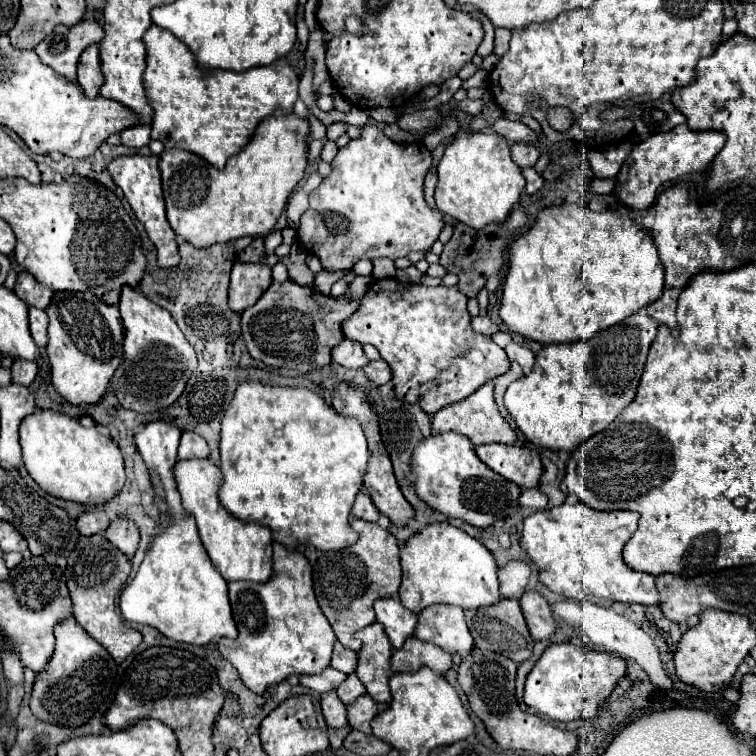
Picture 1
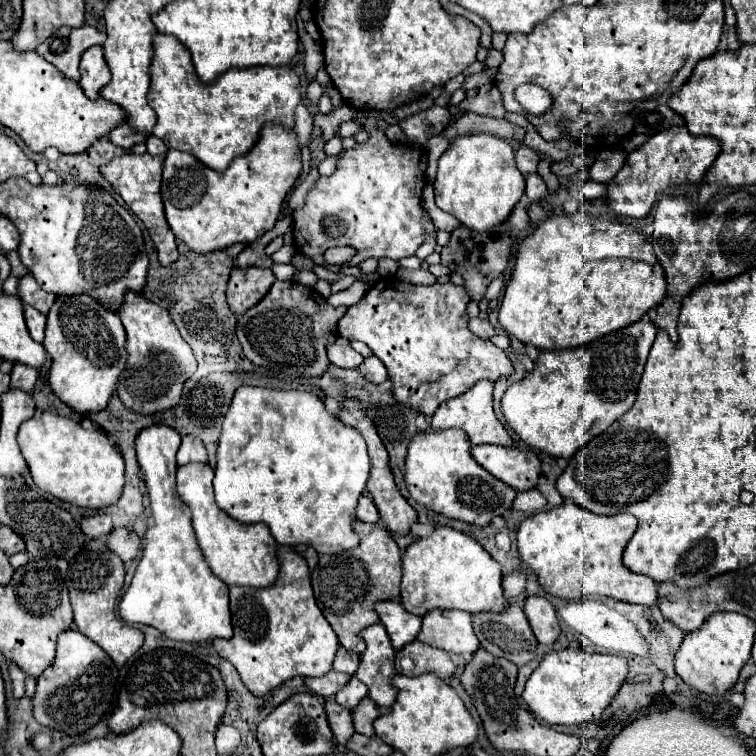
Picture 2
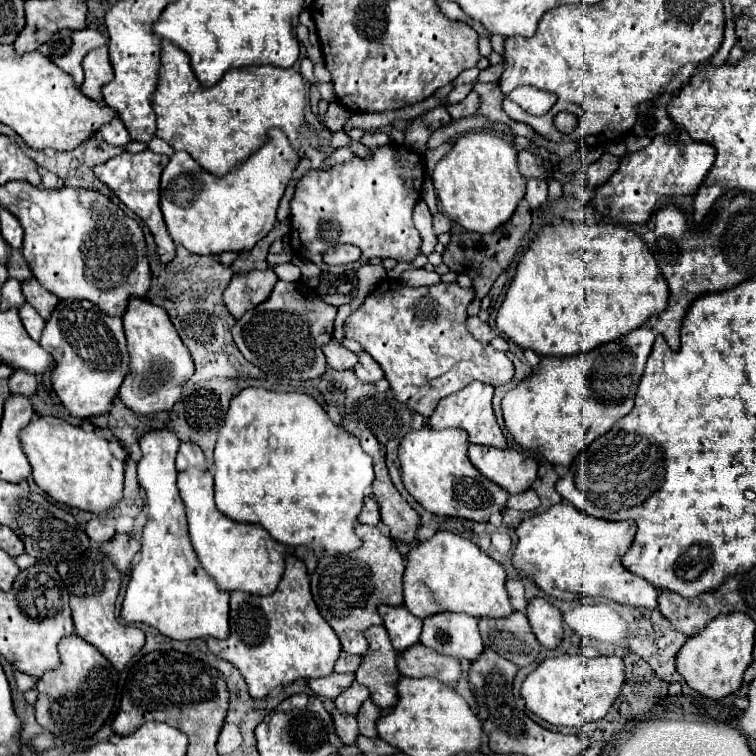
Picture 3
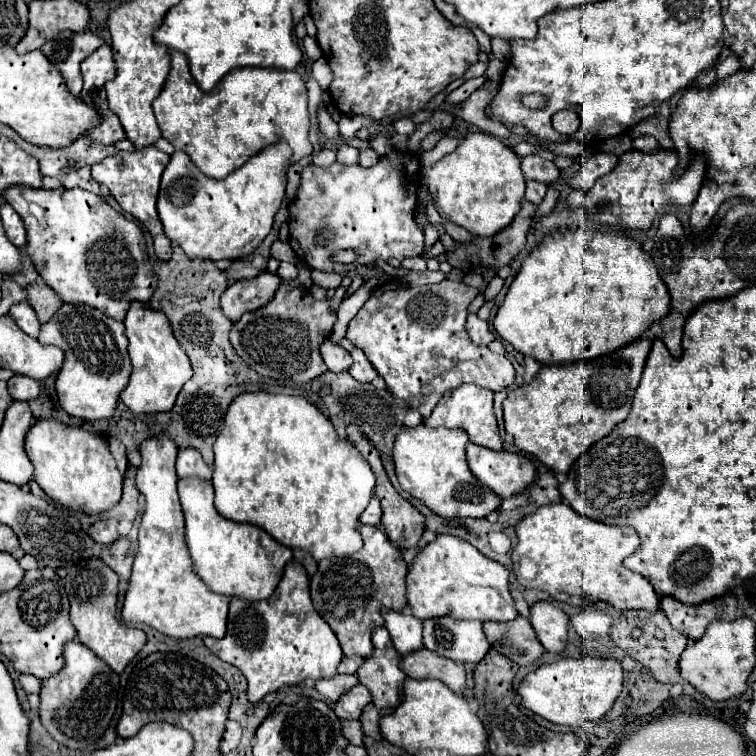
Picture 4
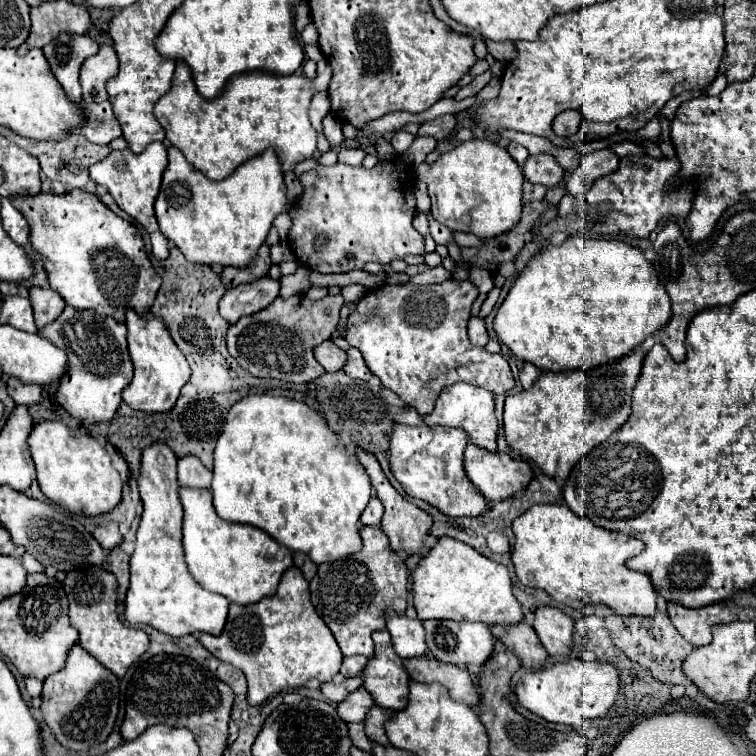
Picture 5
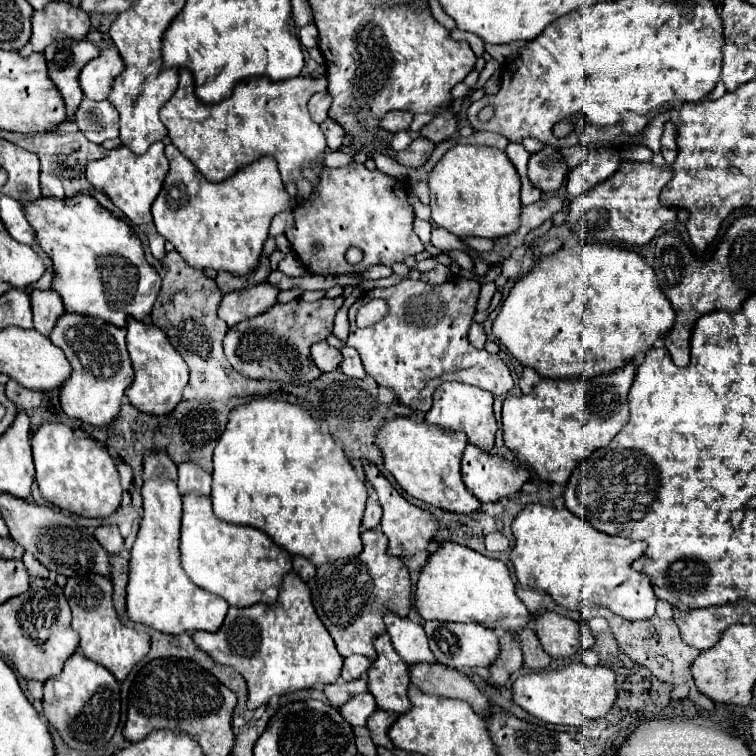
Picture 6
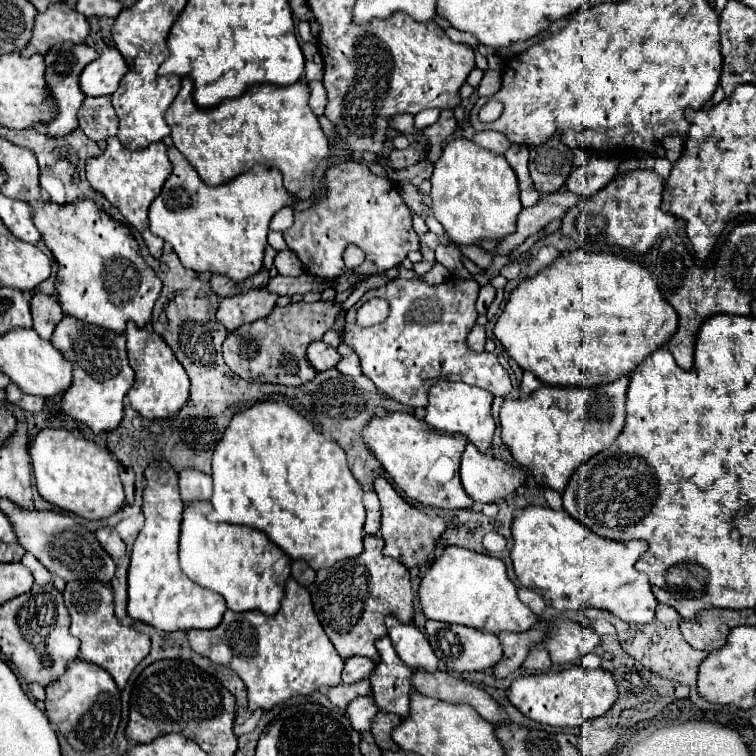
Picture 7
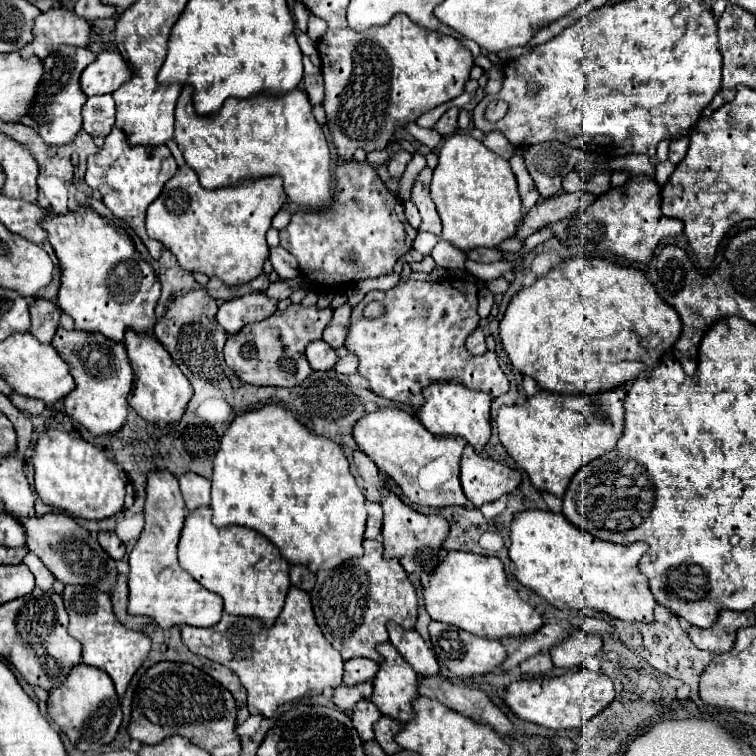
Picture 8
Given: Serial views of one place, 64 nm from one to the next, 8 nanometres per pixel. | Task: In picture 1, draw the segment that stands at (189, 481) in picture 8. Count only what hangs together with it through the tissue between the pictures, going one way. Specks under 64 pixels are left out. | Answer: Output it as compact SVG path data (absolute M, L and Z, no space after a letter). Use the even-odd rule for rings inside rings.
M184 430L178 448L178 460L190 460L190 458L208 458L208 444L196 432Z

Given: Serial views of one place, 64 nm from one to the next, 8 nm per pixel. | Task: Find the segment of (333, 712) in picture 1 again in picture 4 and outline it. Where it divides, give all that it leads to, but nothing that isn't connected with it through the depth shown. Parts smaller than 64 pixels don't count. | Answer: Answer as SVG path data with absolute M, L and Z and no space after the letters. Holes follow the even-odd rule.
M342 720L342 732L346 736L346 740L354 746L362 746L362 726L358 720Z

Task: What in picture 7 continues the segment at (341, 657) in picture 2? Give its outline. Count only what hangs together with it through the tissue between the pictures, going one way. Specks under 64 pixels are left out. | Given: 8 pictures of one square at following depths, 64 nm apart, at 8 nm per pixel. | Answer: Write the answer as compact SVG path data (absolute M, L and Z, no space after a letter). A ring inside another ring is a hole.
M352 656L344 662L344 672L342 672L342 682L344 684L352 684L358 680L364 680L372 674L374 670L374 662L370 658L364 656Z

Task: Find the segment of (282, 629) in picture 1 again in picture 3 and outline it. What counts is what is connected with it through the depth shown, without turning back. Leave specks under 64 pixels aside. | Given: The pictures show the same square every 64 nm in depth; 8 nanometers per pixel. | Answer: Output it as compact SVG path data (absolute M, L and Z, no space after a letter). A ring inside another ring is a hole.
M290 550L286 552L286 570L278 588L268 596L230 592L230 636L226 640L206 642L218 658L232 662L240 670L252 698L264 698L274 688L298 678L332 674L334 662L342 652L338 636L312 600L304 562Z

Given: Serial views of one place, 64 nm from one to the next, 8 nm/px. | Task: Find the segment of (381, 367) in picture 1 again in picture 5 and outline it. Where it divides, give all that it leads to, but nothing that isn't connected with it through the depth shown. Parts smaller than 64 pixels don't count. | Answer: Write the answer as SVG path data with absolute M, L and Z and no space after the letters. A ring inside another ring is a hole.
M350 348L346 354L348 354L348 362L344 366L344 372L348 376L352 376L352 378L358 378L358 380L370 380L372 372L368 370L368 366L366 366L360 350L358 348Z

